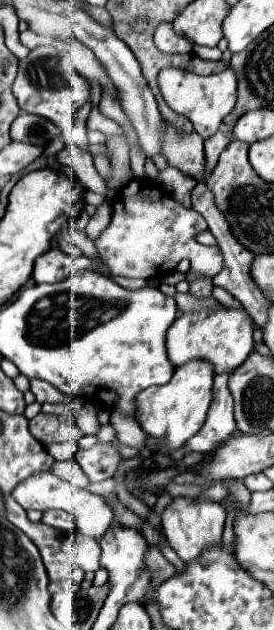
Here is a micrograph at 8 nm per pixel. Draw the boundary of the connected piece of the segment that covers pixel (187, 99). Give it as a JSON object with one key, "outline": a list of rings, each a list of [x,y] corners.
{"outline":[[[229,63],[221,73],[207,75],[207,77],[193,75],[189,71],[173,69],[173,67],[163,69],[161,75],[159,75],[159,87],[161,87],[163,99],[168,106],[193,121],[195,131],[203,139],[209,139],[217,131],[221,121],[231,113],[231,109],[235,105],[235,99],[237,99],[237,77],[233,75],[233,69],[231,69]]]}

